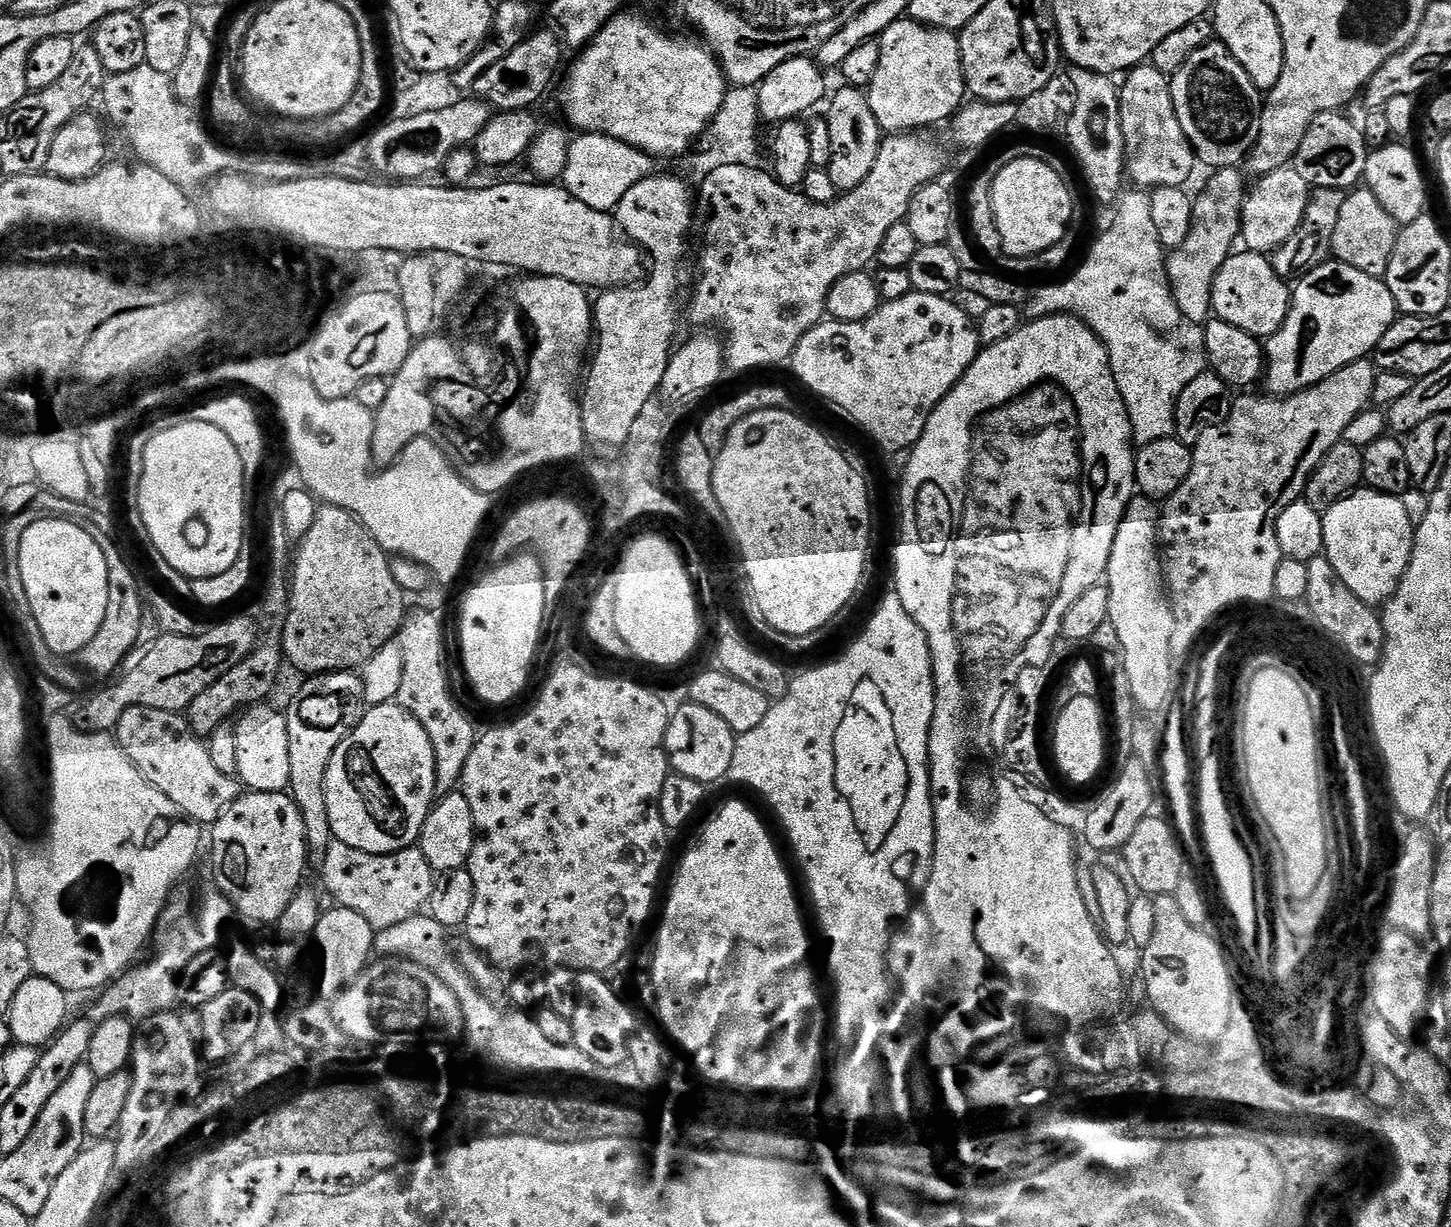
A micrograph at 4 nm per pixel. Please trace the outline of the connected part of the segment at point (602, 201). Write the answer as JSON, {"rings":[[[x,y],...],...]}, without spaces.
{"rings":[[[585,132],[577,135],[568,145],[568,161],[562,177],[567,188],[578,202],[594,206],[594,210],[611,213],[622,202],[622,194],[638,182],[653,175],[653,157],[618,138],[604,136],[600,132]]]}

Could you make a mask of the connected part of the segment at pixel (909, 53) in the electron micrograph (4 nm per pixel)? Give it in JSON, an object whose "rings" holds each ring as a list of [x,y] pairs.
{"rings":[[[901,18],[894,21],[878,39],[882,58],[878,58],[878,70],[866,91],[870,110],[874,110],[874,118],[878,118],[881,133],[928,130],[931,124],[951,121],[966,100],[957,33],[930,28],[911,18]]]}

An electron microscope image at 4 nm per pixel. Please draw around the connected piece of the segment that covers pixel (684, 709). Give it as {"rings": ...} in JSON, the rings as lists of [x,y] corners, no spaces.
{"rings":[[[685,702],[680,709],[671,713],[664,739],[664,748],[668,751],[668,763],[672,772],[682,774],[686,778],[694,778],[705,786],[712,786],[715,780],[725,779],[730,770],[730,762],[734,762],[734,746],[737,733],[732,731],[714,710],[706,710],[706,706],[698,706]]]}

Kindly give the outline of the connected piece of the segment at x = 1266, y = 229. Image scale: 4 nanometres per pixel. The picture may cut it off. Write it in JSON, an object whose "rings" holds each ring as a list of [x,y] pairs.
{"rings":[[[1295,166],[1279,168],[1270,174],[1259,177],[1256,185],[1249,187],[1244,202],[1244,219],[1242,221],[1242,244],[1250,252],[1261,254],[1275,253],[1298,230],[1306,214],[1310,186]]]}

